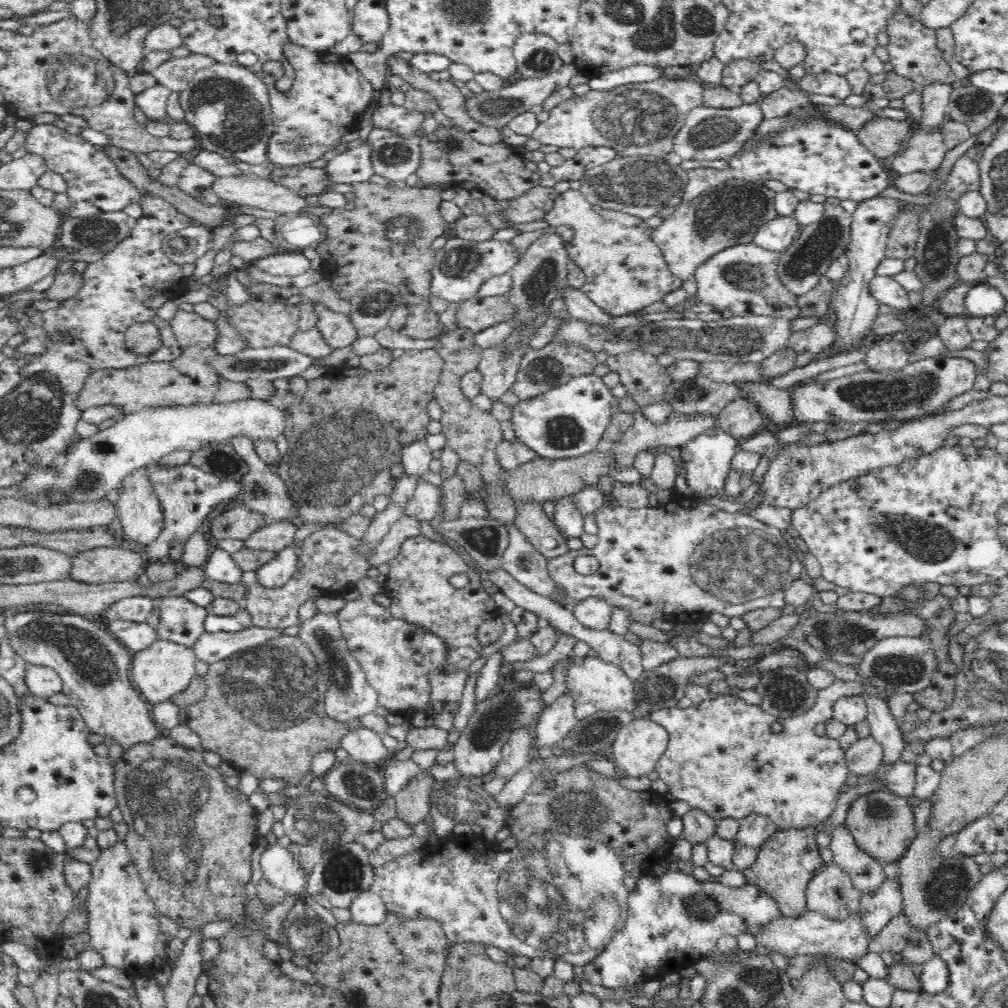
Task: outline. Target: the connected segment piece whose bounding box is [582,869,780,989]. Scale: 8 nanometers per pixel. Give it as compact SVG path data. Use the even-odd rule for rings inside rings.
M668 869L662 876L654 876L648 871L627 894L627 917L623 927L614 934L600 956L582 966L582 976L592 984L614 989L662 979L672 971L682 973L688 966L706 958L712 950L717 950L718 940L722 936L730 934L738 937L752 926L764 926L778 917L780 916L774 899L756 885L732 888L724 886L718 880L698 880L694 875L684 874L680 869Z

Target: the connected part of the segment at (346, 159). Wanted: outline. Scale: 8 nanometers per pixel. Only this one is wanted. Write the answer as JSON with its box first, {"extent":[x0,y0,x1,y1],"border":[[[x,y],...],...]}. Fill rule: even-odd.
{"extent":[326,139,375,189],"border":[[[366,139],[360,146],[354,146],[332,158],[326,168],[333,184],[338,184],[343,189],[354,182],[370,181],[375,174],[371,157],[372,148]]]}

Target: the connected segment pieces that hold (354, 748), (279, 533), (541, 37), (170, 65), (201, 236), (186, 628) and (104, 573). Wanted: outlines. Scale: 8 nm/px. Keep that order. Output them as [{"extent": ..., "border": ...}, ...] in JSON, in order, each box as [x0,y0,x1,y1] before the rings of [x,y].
[{"extent":[341,727,392,765],"border":[[[360,727],[347,732],[341,741],[341,747],[348,751],[351,760],[375,765],[378,760],[392,756],[381,739],[382,736],[378,733]]]},{"extent":[245,520,298,552],"border":[[[278,520],[270,525],[260,526],[245,540],[245,548],[280,552],[293,545],[298,526],[286,520]]]},{"extent":[511,33,562,78],"border":[[[520,33],[511,46],[516,71],[526,78],[540,78],[557,71],[562,65],[558,56],[558,43],[547,34]]]},{"extent":[149,54,215,92],"border":[[[190,54],[184,58],[170,57],[160,66],[154,67],[149,73],[156,79],[157,84],[171,92],[182,92],[193,79],[194,73],[215,60],[202,54]]]},{"extent":[161,225,212,264],"border":[[[189,225],[183,230],[164,236],[161,241],[165,256],[175,264],[195,264],[209,251],[212,231],[206,226]]]},{"extent":[156,595,209,648],"border":[[[184,595],[161,598],[157,606],[160,613],[159,625],[156,628],[158,638],[193,648],[194,643],[205,633],[203,622],[209,617],[206,607],[190,601]]]},{"extent":[70,545,145,584],"border":[[[98,545],[75,554],[70,578],[92,584],[120,582],[136,579],[145,564],[140,552]]]}]

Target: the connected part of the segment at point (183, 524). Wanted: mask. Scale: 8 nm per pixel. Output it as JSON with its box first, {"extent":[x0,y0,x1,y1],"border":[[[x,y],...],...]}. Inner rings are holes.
{"extent":[144,464,241,561],"border":[[[153,464],[148,468],[150,468],[150,479],[152,479],[154,491],[156,491],[158,499],[160,499],[165,522],[165,526],[158,538],[145,545],[144,552],[149,561],[170,554],[169,551],[178,544],[184,546],[188,538],[202,528],[203,521],[218,504],[236,498],[241,492],[241,483],[239,481],[221,479],[215,474],[203,472],[190,466],[190,464],[173,468],[164,468]]]}

